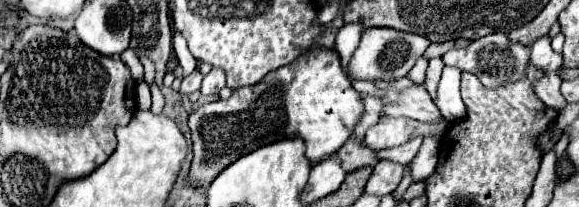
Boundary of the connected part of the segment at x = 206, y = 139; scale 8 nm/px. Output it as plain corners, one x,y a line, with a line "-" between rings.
325,47
311,49
293,63
269,73
261,83
241,87
233,91
229,99
213,101
189,115
193,161
187,173
187,183
207,187
225,167
235,163
237,157
293,137
305,141
305,157
315,165
335,155
337,149
345,145
361,115
361,95
343,73
339,55

